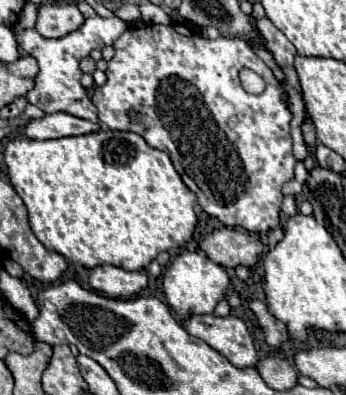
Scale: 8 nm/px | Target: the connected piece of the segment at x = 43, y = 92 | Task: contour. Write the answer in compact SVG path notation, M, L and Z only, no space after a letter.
M92 17L92 19L86 19L80 29L76 29L76 31L72 31L66 37L60 37L60 39L46 39L36 29L26 29L22 33L16 33L18 45L28 55L34 55L38 59L38 67L40 67L40 73L38 73L36 83L34 83L34 89L28 91L26 99L30 103L38 105L40 109L44 109L46 113L64 111L64 113L88 119L92 123L98 123L96 107L94 107L94 103L90 101L86 89L80 83L82 71L80 71L78 63L92 49L104 49L106 41L116 41L118 35L122 35L126 29L128 29L128 23L118 19L118 17L112 17L112 19Z

